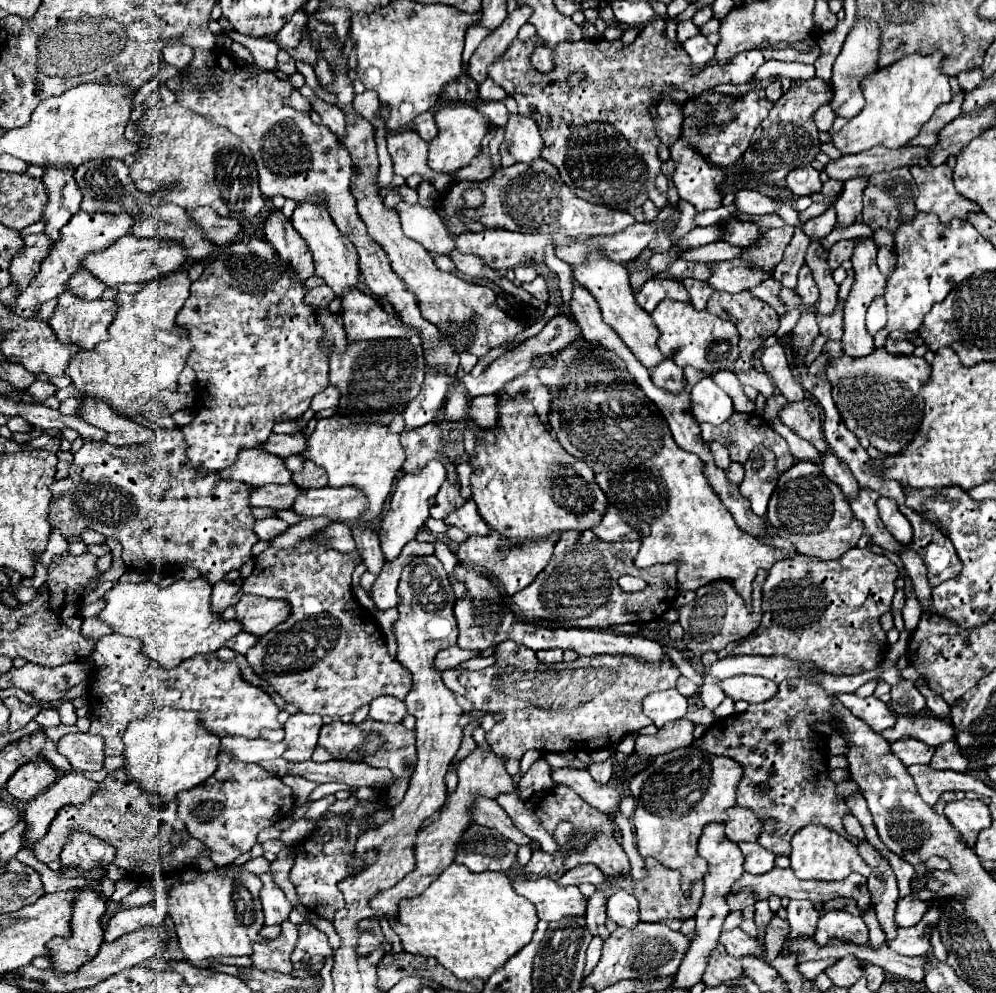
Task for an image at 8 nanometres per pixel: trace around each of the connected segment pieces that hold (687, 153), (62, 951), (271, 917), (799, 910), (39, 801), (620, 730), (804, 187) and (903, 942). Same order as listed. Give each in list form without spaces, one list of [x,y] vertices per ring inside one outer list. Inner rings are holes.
[[[683,140],[671,146],[671,158],[677,162],[673,184],[677,186],[679,198],[691,202],[697,210],[719,208],[723,198],[719,184],[725,180],[725,174]]]
[[[89,884],[83,890],[79,890],[79,896],[73,908],[73,920],[71,920],[73,934],[69,938],[51,940],[51,958],[57,972],[75,972],[81,964],[85,964],[95,956],[95,952],[99,950],[99,944],[103,942],[103,928],[99,924],[103,912],[105,912],[105,902],[99,898],[99,888]]]
[[[271,872],[259,874],[259,878],[263,882],[259,898],[263,904],[263,912],[265,912],[265,924],[281,924],[291,912],[291,904],[285,898],[283,890],[275,884]]]
[[[793,900],[787,906],[787,920],[791,926],[791,936],[795,936],[795,932],[813,936],[815,924],[819,920],[819,912],[815,910],[811,900]]]
[[[69,772],[61,776],[53,786],[49,786],[43,794],[29,800],[23,808],[23,822],[27,824],[23,848],[33,848],[43,840],[59,808],[67,804],[81,804],[95,792],[97,786],[99,782],[91,782],[77,772]]]
[[[511,640],[501,642],[495,648],[493,658],[495,664],[485,670],[463,672],[461,684],[467,688],[469,680],[469,696],[465,694],[465,698],[469,698],[481,712],[497,712],[501,716],[493,730],[487,732],[487,742],[505,758],[511,776],[519,772],[519,760],[527,750],[567,752],[591,740],[599,740],[599,748],[615,748],[621,738],[651,724],[641,710],[643,698],[651,692],[675,688],[675,682],[681,676],[681,672],[669,662],[657,666],[631,660],[629,656],[613,656],[613,666],[609,667],[613,672],[613,682],[605,688],[609,682],[595,678],[603,678],[603,672],[597,667],[605,667],[609,655],[597,654],[592,660],[581,656],[573,662],[563,662],[561,670],[553,670],[549,664],[539,662],[535,652],[529,652]],[[523,652],[527,652],[527,658],[523,658]],[[505,708],[519,710],[501,712]]]
[[[811,164],[795,168],[791,174],[787,174],[785,182],[787,182],[787,188],[795,196],[809,196],[813,192],[819,192],[819,188],[821,188],[819,172]]]
[[[931,908],[919,924],[909,926],[909,928],[897,928],[897,936],[893,940],[887,942],[887,946],[897,952],[897,954],[905,954],[905,956],[925,956],[931,948],[929,942],[929,930],[933,924],[937,924],[939,920],[939,912],[937,908]]]

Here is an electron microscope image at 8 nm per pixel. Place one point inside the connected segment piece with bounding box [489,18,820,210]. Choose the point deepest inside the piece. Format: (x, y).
(599, 135)

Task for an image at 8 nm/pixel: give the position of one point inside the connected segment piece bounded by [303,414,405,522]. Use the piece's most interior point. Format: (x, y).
(368, 458)

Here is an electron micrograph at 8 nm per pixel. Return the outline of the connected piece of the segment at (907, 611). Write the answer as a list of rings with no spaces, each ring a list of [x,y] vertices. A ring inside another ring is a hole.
[[[915,594],[907,596],[907,604],[905,604],[905,608],[903,608],[903,620],[905,620],[905,630],[907,630],[907,632],[915,630],[915,626],[919,624],[921,612],[923,612],[923,610],[921,610],[921,606],[919,606]]]

